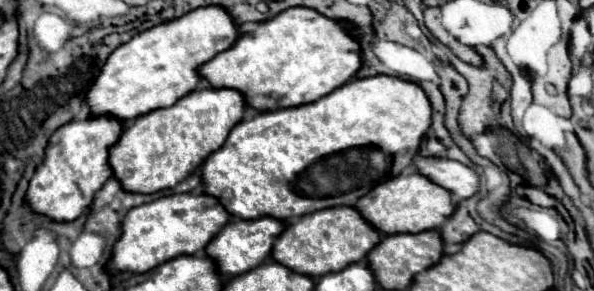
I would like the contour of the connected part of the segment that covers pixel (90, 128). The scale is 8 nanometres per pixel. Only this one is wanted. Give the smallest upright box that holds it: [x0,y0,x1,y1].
[26,116,122,222]

